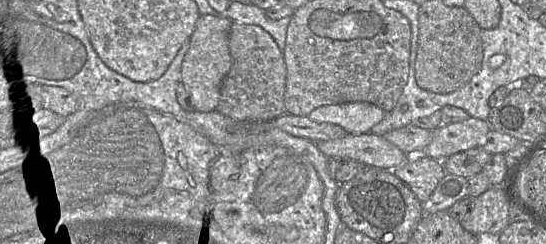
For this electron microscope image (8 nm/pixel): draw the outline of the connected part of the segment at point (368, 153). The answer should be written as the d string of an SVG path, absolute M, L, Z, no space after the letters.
M372 133L348 134L335 140L315 143L329 159L348 158L377 169L394 170L409 159L386 138Z

